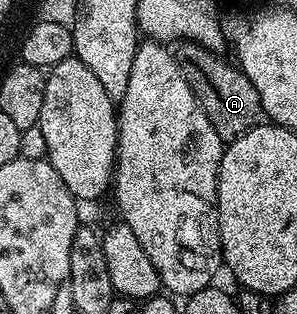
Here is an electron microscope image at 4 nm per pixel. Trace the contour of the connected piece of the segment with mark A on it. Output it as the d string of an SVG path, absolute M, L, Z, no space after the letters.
M196 41L178 44L175 56L195 99L201 104L201 110L207 115L211 127L221 136L222 142L234 141L262 120L259 91L247 79L247 75L232 60L224 61L212 49L204 49Z

